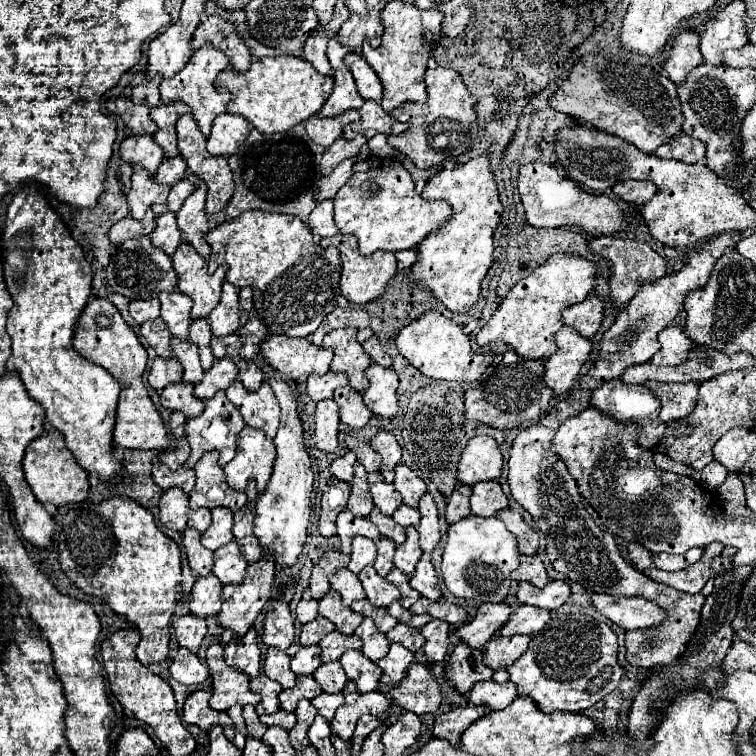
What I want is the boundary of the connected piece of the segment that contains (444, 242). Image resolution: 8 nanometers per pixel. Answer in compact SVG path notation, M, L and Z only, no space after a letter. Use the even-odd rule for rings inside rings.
M476 157L456 169L444 169L432 177L424 191L424 199L444 199L452 205L454 215L448 225L428 235L418 245L418 259L410 269L408 281L416 281L430 291L446 309L466 313L480 297L480 283L492 265L492 233L500 223L502 205L488 157Z

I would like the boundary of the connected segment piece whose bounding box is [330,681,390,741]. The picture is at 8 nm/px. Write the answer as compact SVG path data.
M352 681L346 683L342 695L344 695L344 705L340 709L336 709L336 715L330 723L330 727L332 727L332 735L336 735L344 741L348 741L352 737L354 727L364 713L378 717L390 709L390 701L386 699L384 693L380 693L380 691L358 693L356 685Z

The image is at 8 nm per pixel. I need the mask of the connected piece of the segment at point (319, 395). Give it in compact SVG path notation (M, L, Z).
M328 371L326 375L310 375L306 381L306 393L312 401L324 401L324 399L332 399L332 393L336 387L344 387L348 385L348 379L344 379L344 375L334 375L332 371Z

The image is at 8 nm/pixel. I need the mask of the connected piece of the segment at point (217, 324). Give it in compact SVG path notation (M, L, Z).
M224 283L222 299L210 315L210 327L214 337L226 337L238 331L238 287L232 283Z

